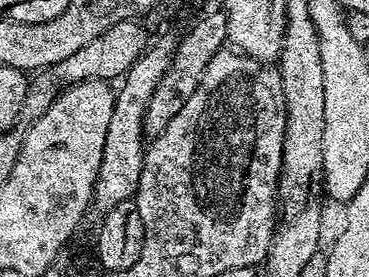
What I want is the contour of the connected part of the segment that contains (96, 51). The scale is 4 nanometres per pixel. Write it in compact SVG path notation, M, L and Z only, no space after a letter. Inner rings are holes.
M124 20L115 22L111 30L99 34L99 38L91 38L87 46L79 46L76 54L70 54L68 58L63 58L63 62L55 62L55 66L40 69L30 79L27 98L23 102L23 110L20 119L25 122L37 120L55 102L55 98L61 93L61 89L68 88L71 84L78 84L84 80L103 80L106 82L116 81L124 77L127 70L145 53L151 36L145 33L144 23L136 20Z

